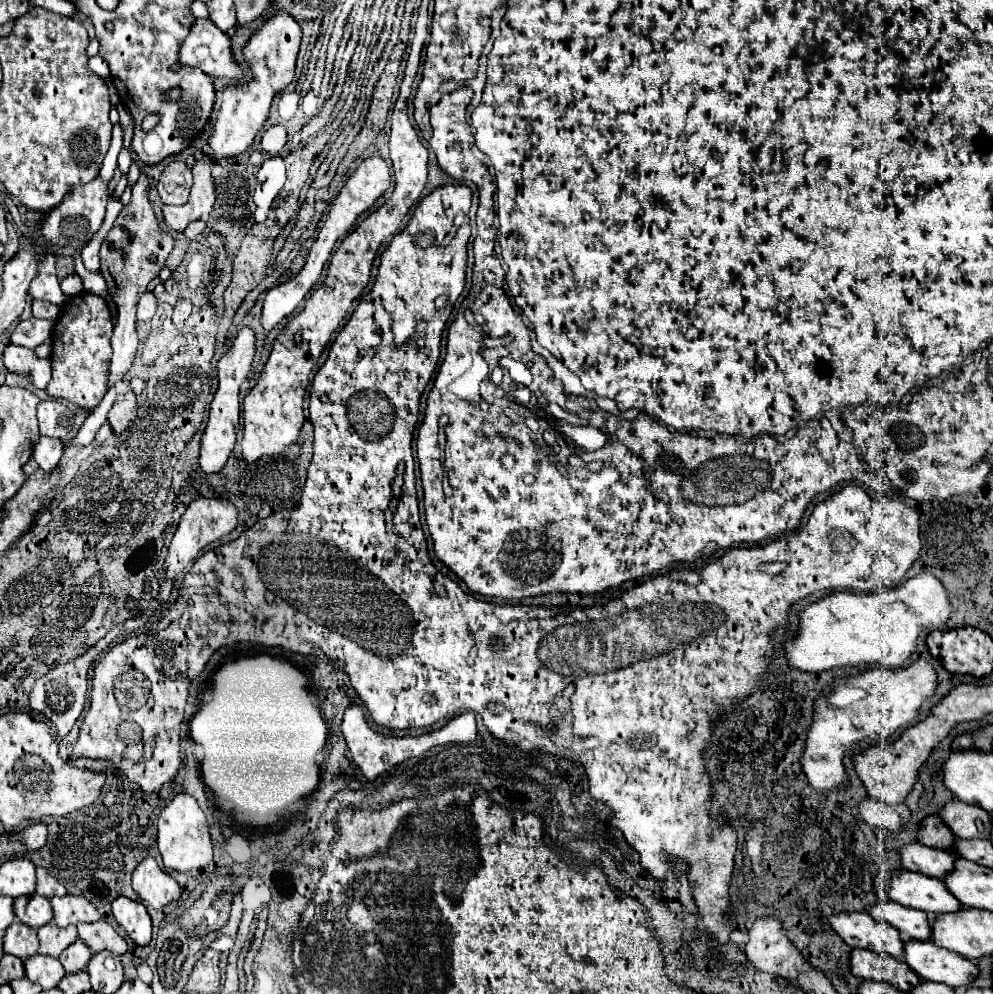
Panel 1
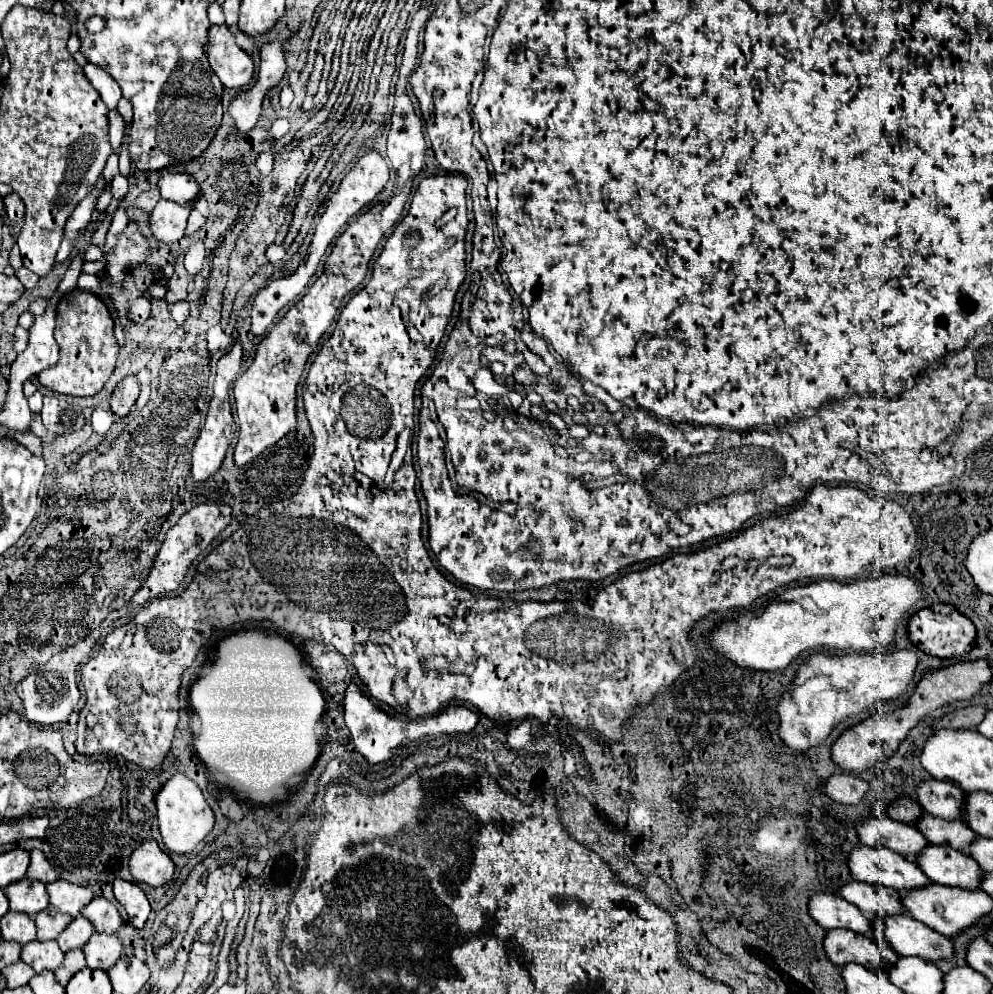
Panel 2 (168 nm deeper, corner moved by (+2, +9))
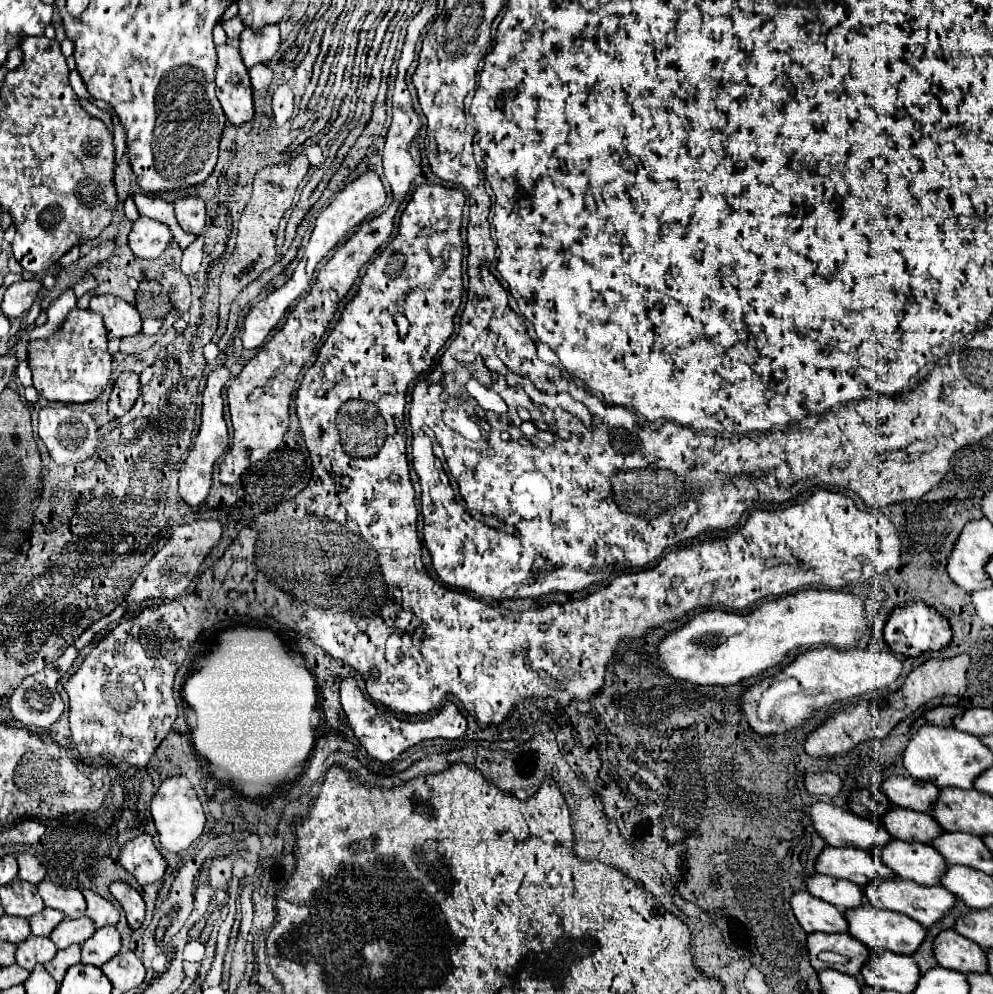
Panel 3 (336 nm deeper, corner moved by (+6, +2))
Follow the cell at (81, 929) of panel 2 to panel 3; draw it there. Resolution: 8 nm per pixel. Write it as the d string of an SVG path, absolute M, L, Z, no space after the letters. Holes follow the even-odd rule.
M82 916L78 920L74 918L64 918L58 928L54 928L54 932L50 934L50 940L56 944L56 948L68 948L72 944L82 944L86 942L92 934L94 934L96 926L90 918Z

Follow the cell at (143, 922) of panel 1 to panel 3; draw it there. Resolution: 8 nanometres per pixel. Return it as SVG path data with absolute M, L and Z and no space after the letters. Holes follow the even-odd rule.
M114 882L114 884L110 886L110 892L112 892L112 896L122 904L130 928L132 928L132 930L140 928L142 922L144 922L144 900L142 900L140 892L134 890L134 888L132 888L130 884L126 884L126 882Z

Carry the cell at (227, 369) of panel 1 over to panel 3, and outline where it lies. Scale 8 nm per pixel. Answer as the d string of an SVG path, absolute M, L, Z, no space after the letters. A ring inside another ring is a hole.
M218 368L214 372L208 374L208 384L204 388L204 400L202 400L202 424L200 424L200 430L198 430L198 436L194 440L194 446L188 454L188 458L184 460L180 472L178 472L178 490L180 490L180 496L182 500L196 508L204 502L204 498L208 496L208 490L210 490L210 484L212 484L212 468L214 468L214 462L222 456L222 452L226 451L226 446L229 443L229 433L226 430L226 422L224 422L224 414L222 414L222 388L224 384L230 380L230 372L228 368Z

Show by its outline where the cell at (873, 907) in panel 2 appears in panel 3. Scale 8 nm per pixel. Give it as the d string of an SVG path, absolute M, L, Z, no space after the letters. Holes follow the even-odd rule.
M816 874L806 880L806 886L812 896L832 904L834 908L838 908L838 912L856 908L864 900L864 892L860 890L860 886L850 880L838 880L832 876Z

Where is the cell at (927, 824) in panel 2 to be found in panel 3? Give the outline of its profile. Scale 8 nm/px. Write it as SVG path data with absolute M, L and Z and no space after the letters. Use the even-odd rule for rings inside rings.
M892 808L886 816L882 816L882 826L894 838L908 842L930 844L938 834L942 834L942 828L938 828L936 820L932 820L928 812L914 812L906 808Z

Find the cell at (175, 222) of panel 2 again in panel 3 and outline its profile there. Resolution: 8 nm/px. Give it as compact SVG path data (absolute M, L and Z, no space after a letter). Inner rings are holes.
M140 216L128 234L128 246L134 256L138 258L158 258L168 242L172 238L172 232L166 224L152 220L148 216Z

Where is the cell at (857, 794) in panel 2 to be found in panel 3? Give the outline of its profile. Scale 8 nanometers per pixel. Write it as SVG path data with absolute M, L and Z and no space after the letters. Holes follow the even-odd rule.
M820 770L820 772L808 774L804 778L804 786L814 796L830 796L830 798L834 798L842 788L842 780L836 774L828 772L828 770Z

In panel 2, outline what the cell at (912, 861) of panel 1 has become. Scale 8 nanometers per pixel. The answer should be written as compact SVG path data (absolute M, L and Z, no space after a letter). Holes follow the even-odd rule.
M872 817L858 825L858 835L864 845L888 847L894 853L914 859L928 843L914 825L902 825L888 817Z

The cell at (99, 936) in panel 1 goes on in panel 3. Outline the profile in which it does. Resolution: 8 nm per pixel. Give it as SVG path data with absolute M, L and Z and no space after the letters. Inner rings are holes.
M84 890L82 892L86 902L88 902L88 908L86 908L86 916L94 920L96 928L102 928L102 926L108 926L108 924L116 924L118 922L118 910L112 902L108 902L106 898L102 898L100 894L92 892L92 890Z

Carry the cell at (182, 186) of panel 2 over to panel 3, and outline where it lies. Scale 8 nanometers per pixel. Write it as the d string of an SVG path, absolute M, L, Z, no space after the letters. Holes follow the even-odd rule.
M184 198L184 200L176 200L174 202L174 210L176 210L176 218L178 224L184 232L188 234L204 234L204 226L206 226L206 210L204 210L204 202L198 198Z

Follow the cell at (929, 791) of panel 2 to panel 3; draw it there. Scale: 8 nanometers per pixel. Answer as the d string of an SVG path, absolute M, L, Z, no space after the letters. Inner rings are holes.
M912 776L880 778L878 786L894 806L918 812L928 812L938 798L938 788L934 784L916 780Z

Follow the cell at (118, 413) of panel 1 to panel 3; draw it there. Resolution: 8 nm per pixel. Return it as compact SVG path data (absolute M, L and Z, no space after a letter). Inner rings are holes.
M122 372L112 386L112 394L108 400L108 412L112 416L124 416L134 406L138 398L138 390L140 390L138 374Z

